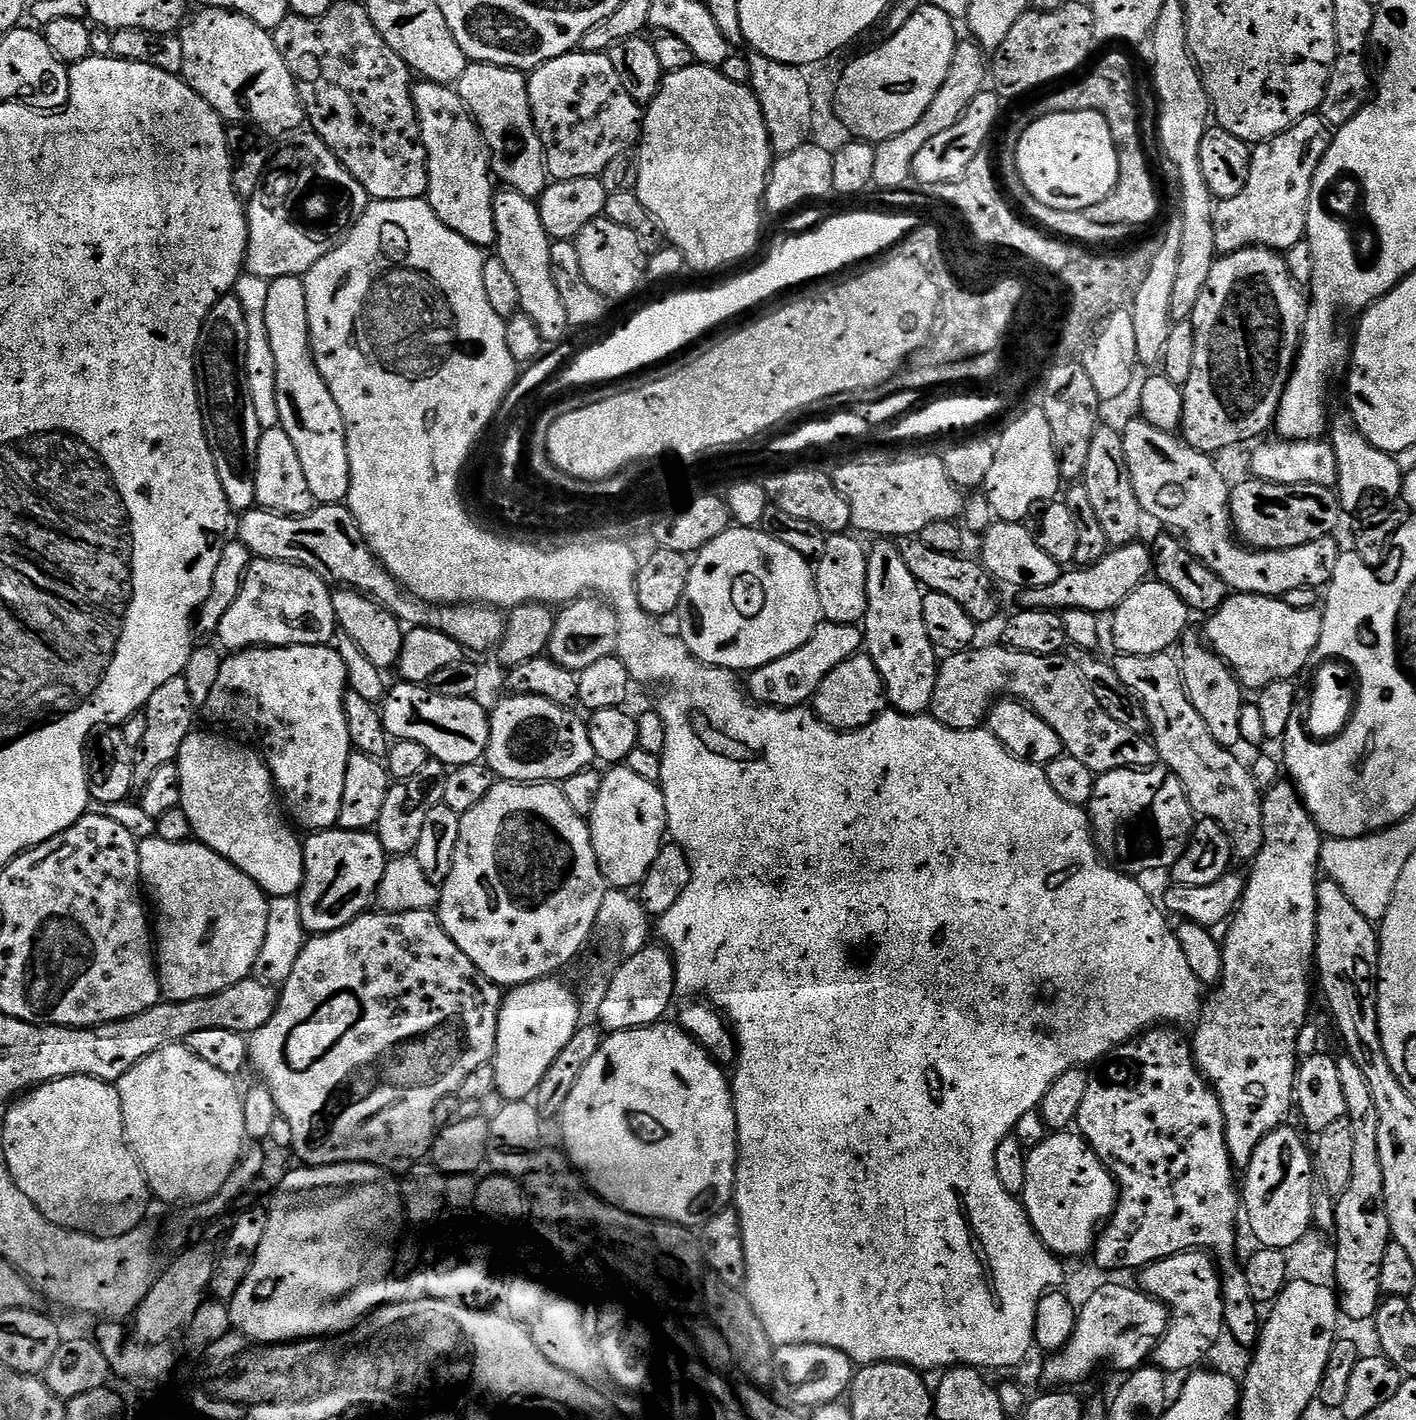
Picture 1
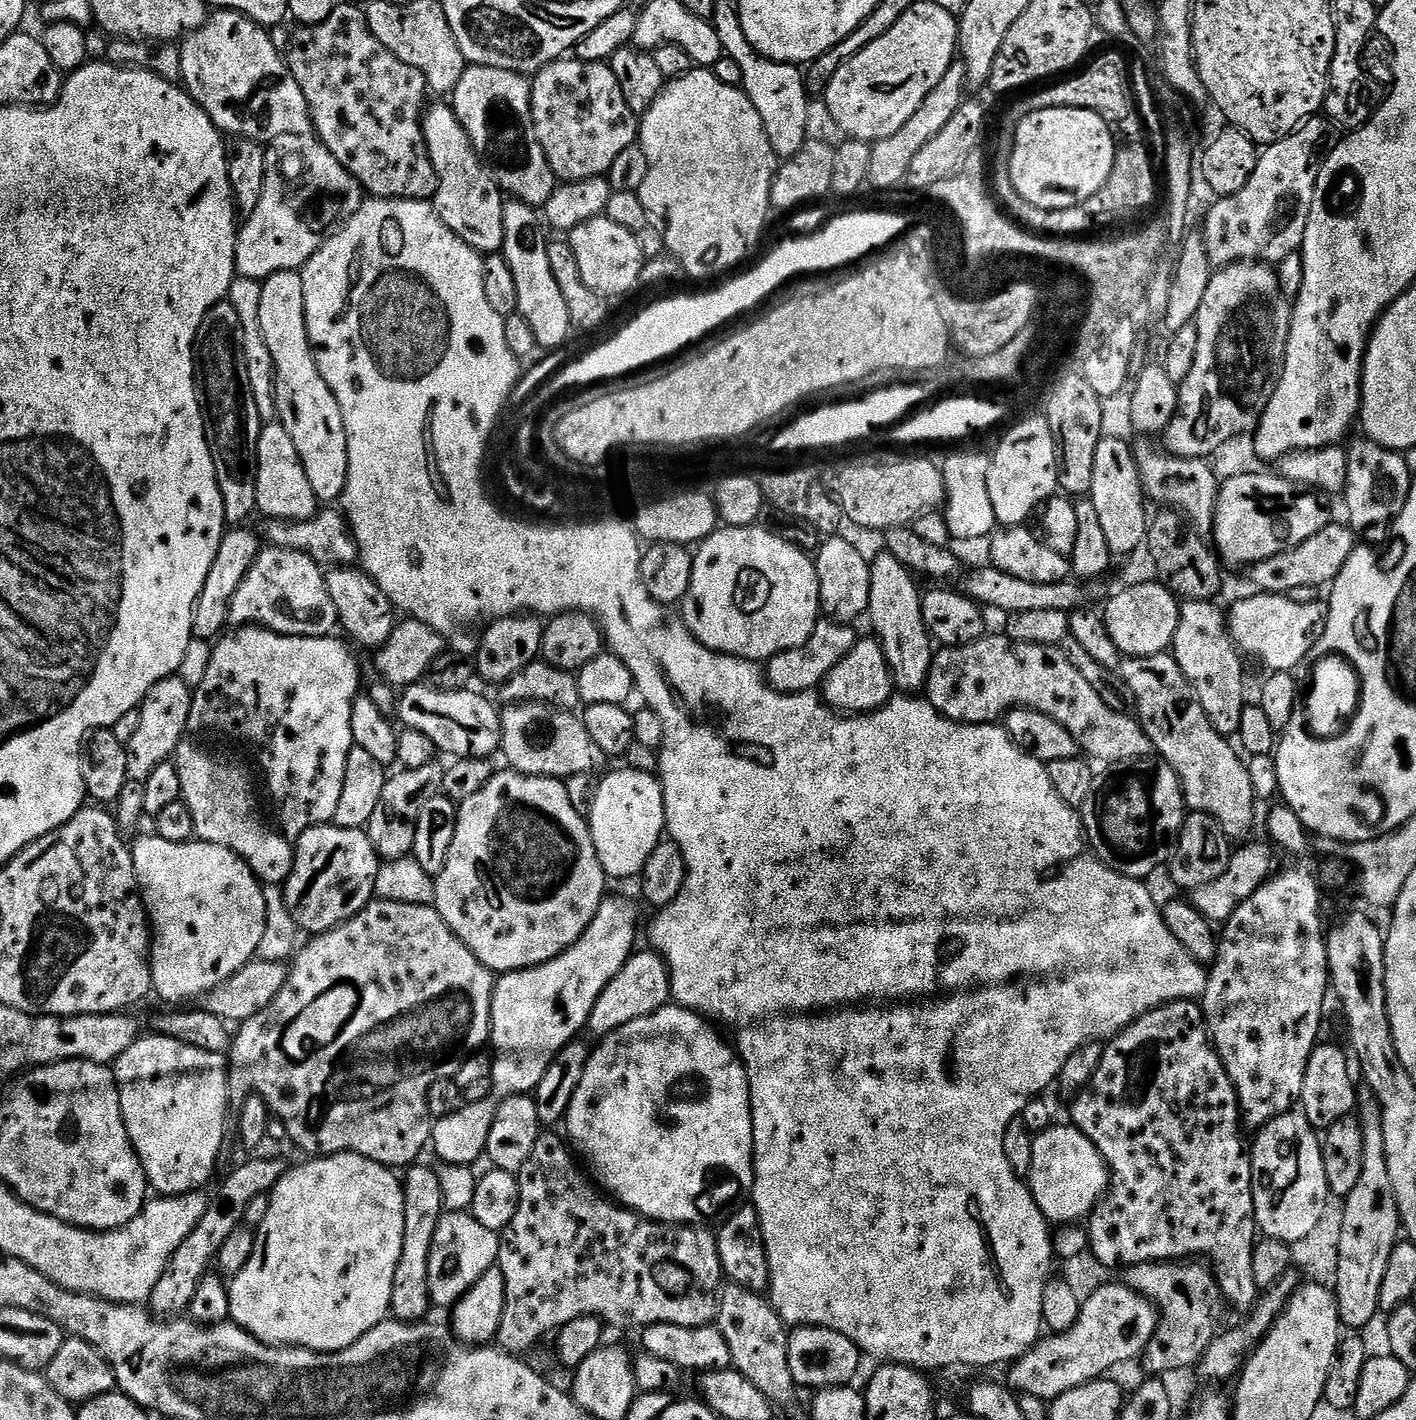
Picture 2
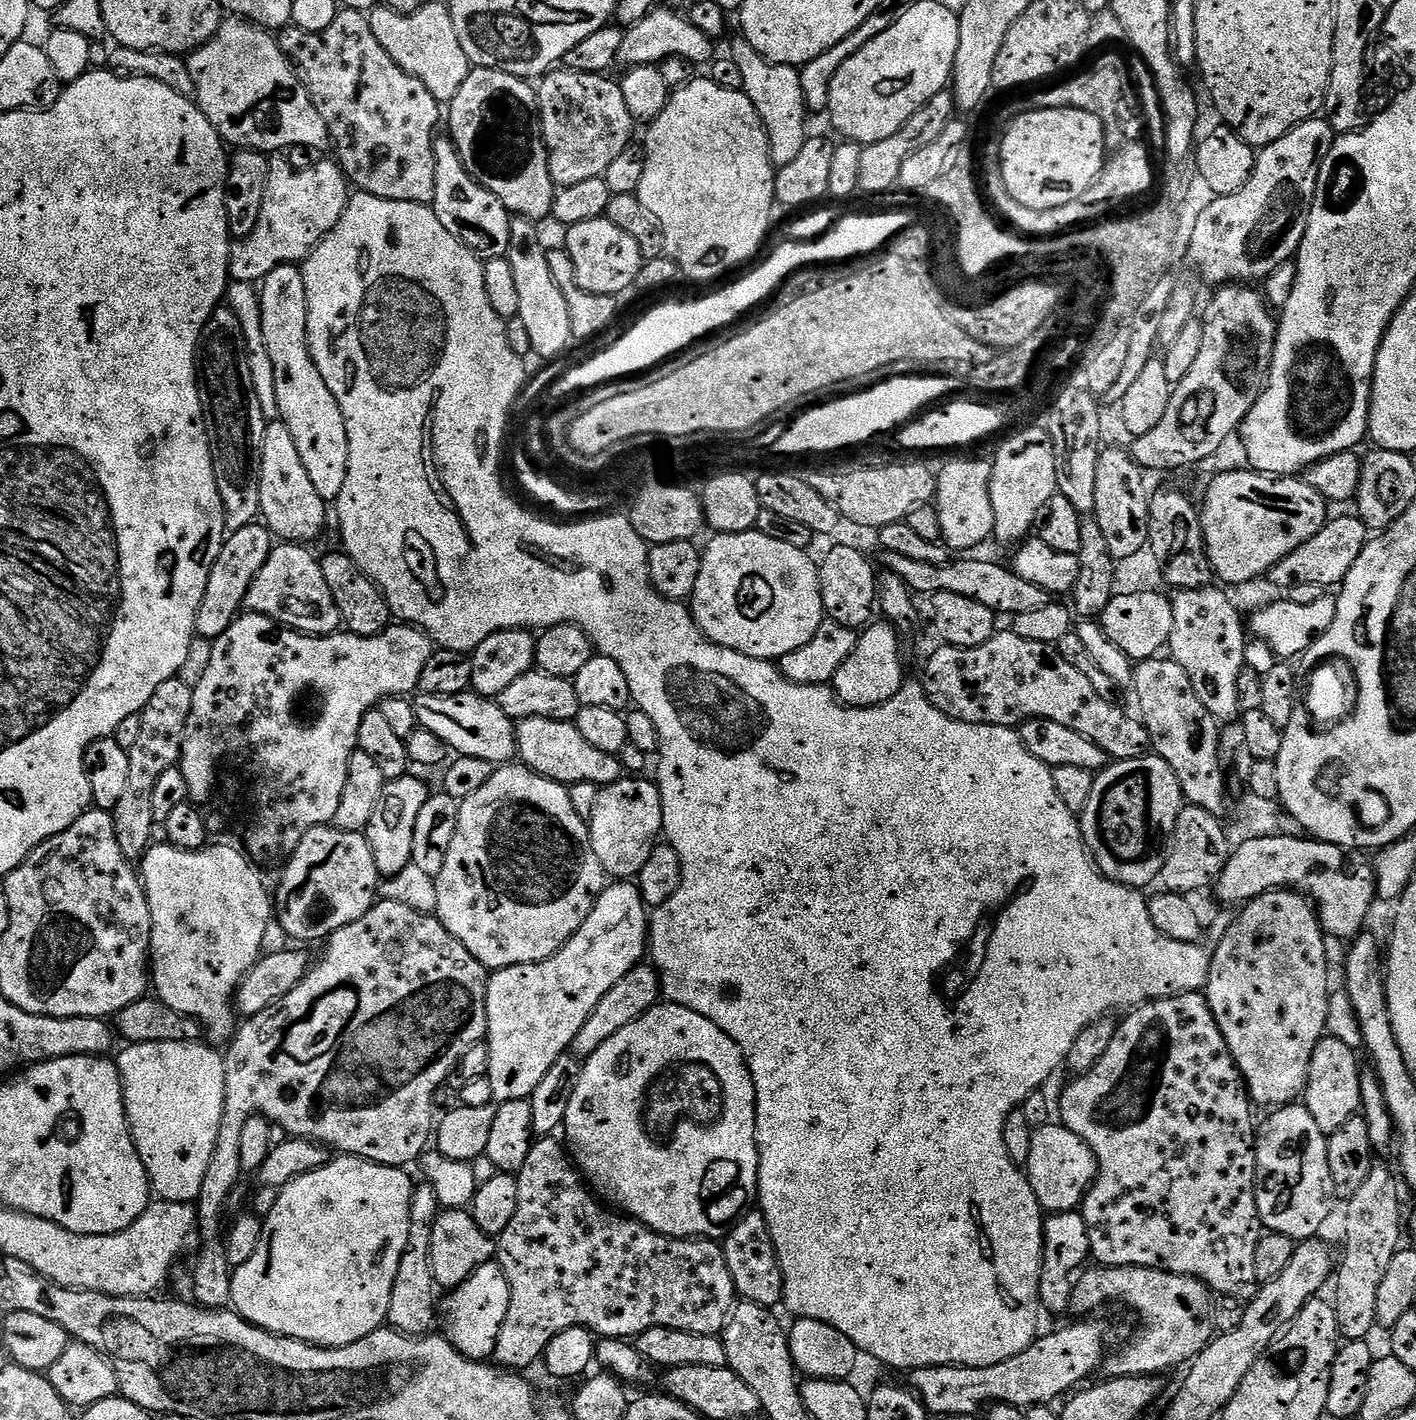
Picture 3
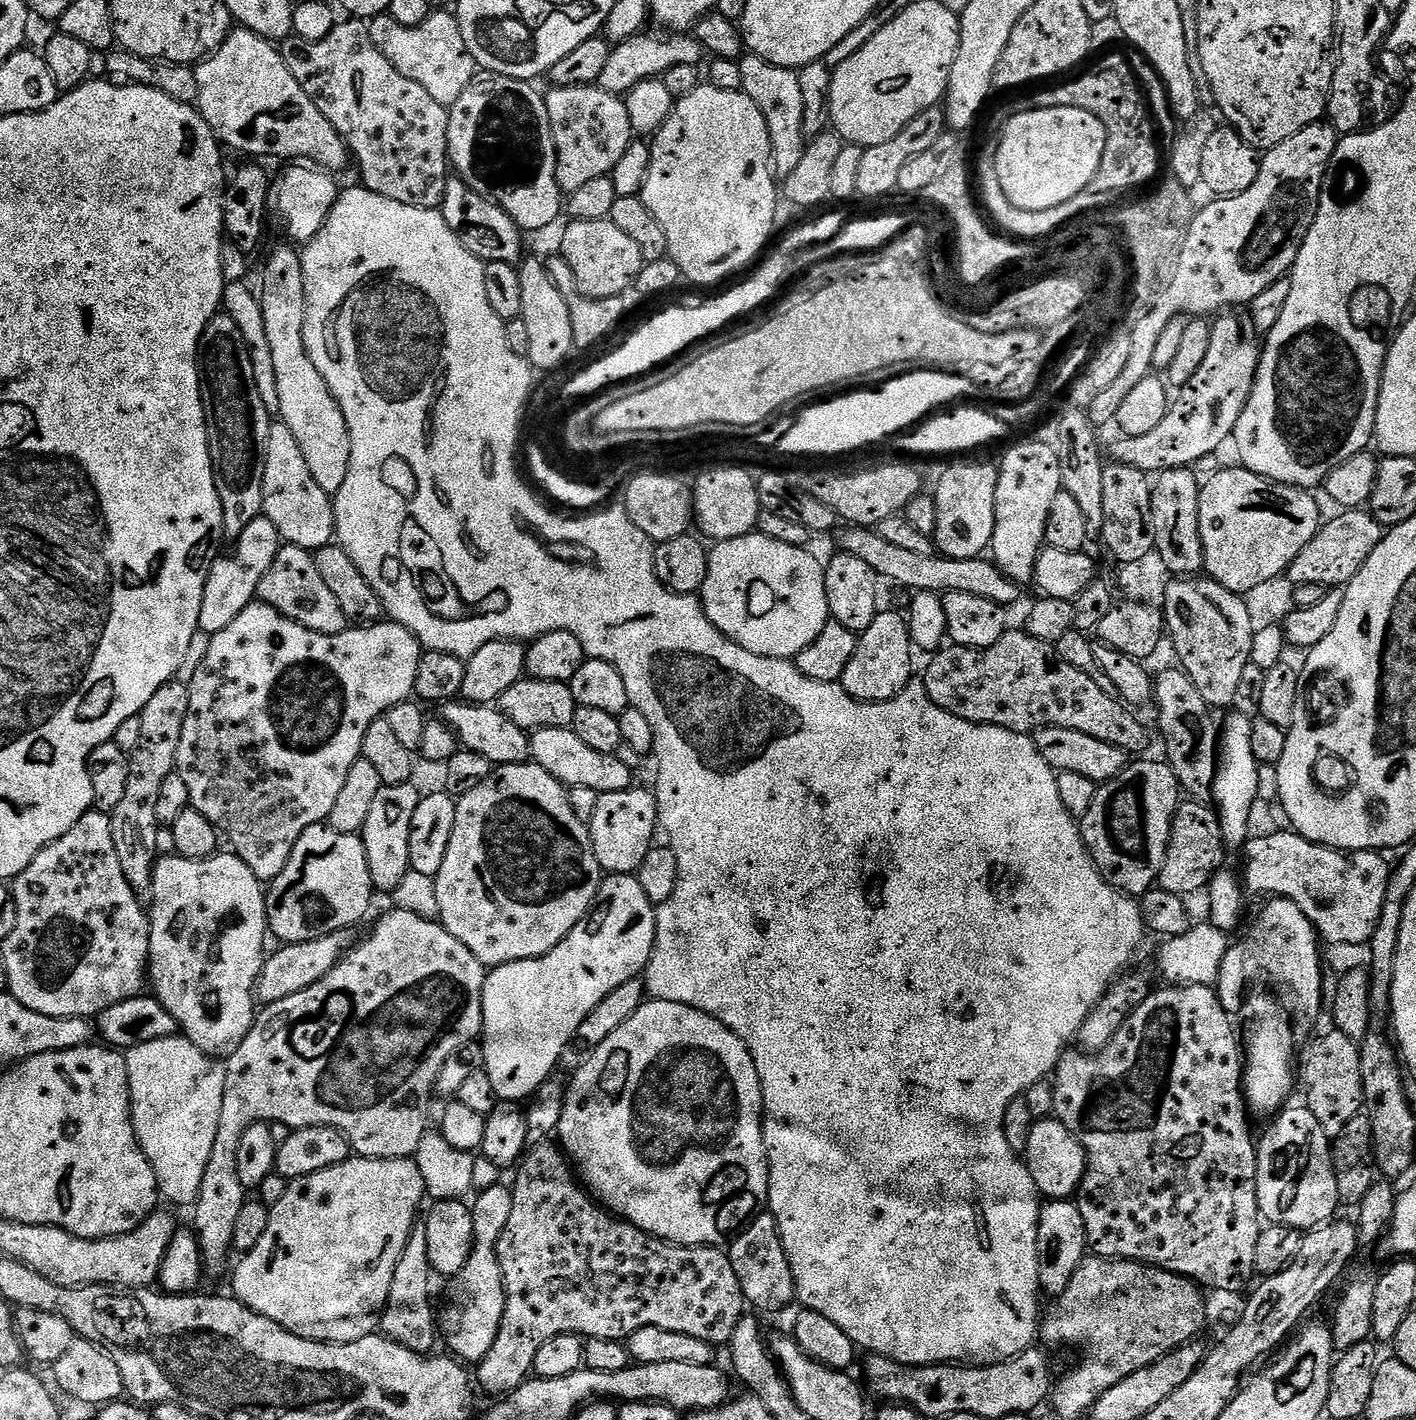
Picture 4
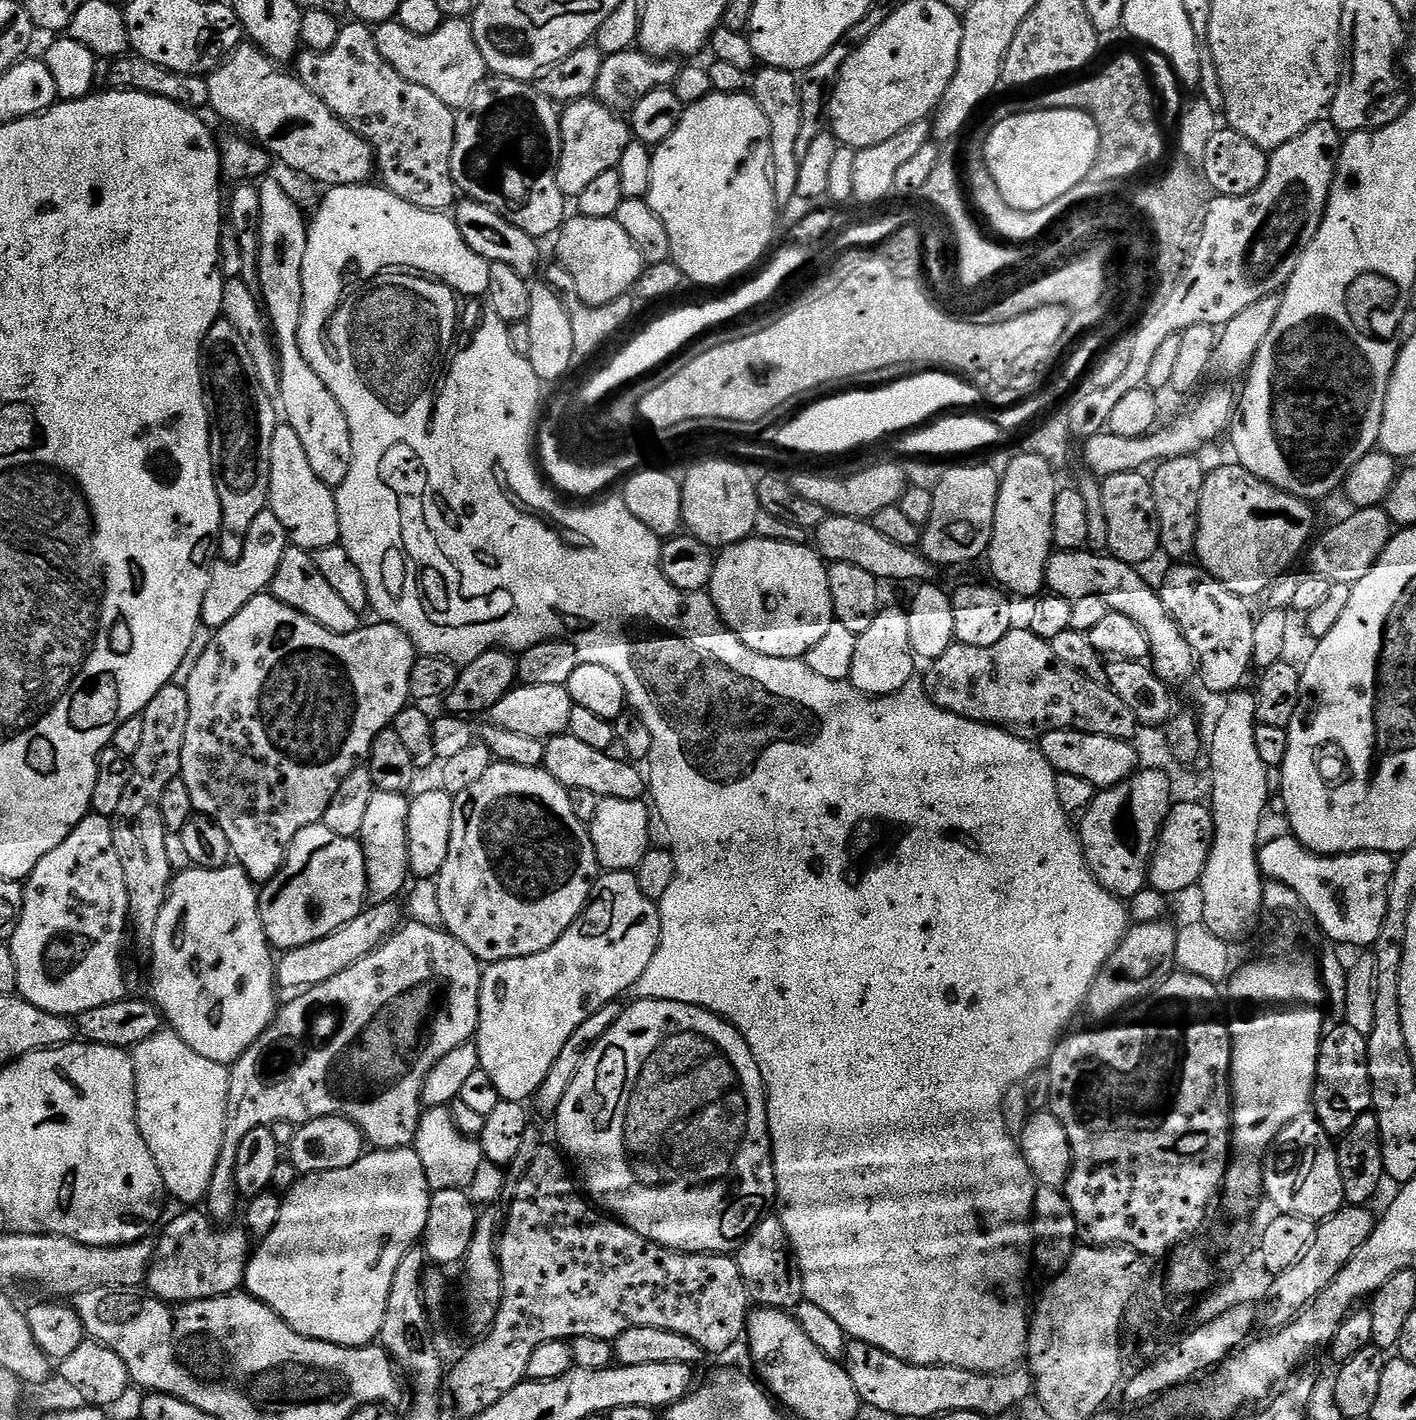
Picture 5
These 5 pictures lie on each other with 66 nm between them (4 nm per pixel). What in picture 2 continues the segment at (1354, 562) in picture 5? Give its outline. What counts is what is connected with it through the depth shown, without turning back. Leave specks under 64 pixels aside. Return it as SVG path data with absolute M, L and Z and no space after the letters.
M1330 523L1322 530L1318 530L1314 538L1306 538L1302 546L1251 565L1250 577L1264 594L1287 594L1290 590L1298 590L1298 586L1323 589L1338 578L1350 554L1358 546L1355 535L1357 536L1357 533L1347 523Z

